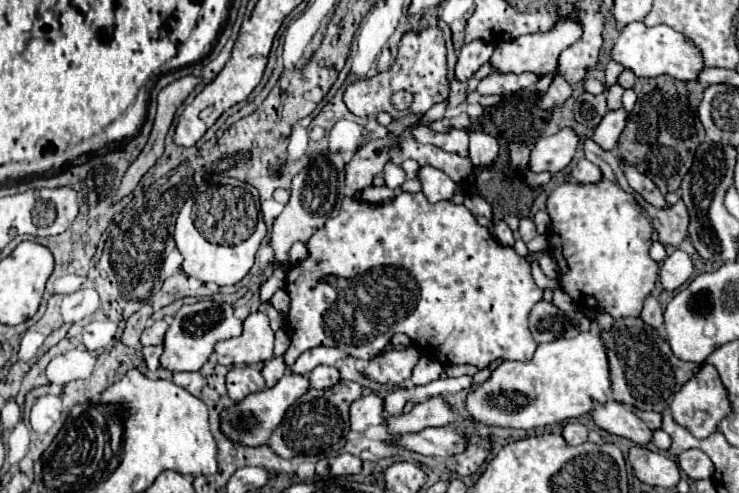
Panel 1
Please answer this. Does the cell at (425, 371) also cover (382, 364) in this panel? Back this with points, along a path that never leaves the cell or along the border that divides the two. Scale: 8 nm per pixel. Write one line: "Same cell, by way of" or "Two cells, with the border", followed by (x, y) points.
Two cells, with the border (409, 382), (413, 369), (417, 366), (419, 359), (423, 355)

